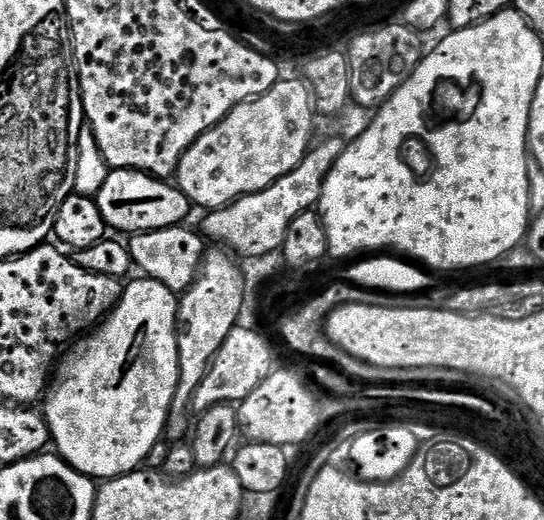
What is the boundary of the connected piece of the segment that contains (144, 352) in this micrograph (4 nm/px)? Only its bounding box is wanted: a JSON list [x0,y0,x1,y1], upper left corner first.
[44,276,179,480]

